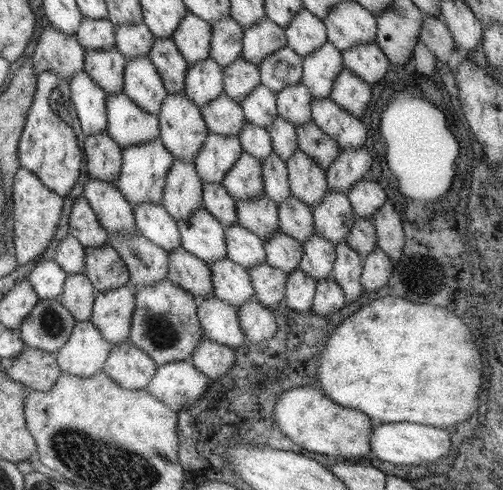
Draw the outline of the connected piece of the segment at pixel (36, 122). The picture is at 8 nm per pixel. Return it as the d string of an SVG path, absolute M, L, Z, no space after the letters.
M49 70L37 75L37 89L19 140L18 156L20 167L35 173L44 186L65 197L81 175L83 151L79 149L75 130L62 121L50 106L49 96L61 80Z

